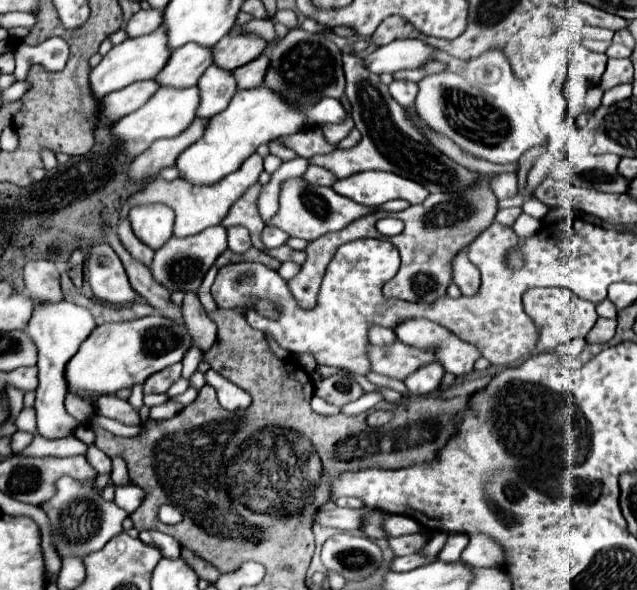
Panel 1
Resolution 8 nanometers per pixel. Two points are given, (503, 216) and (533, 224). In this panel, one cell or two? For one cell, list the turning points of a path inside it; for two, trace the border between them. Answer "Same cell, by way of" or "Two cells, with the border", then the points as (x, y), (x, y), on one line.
Two cells, with the border (513, 227), (515, 220), (523, 213)

